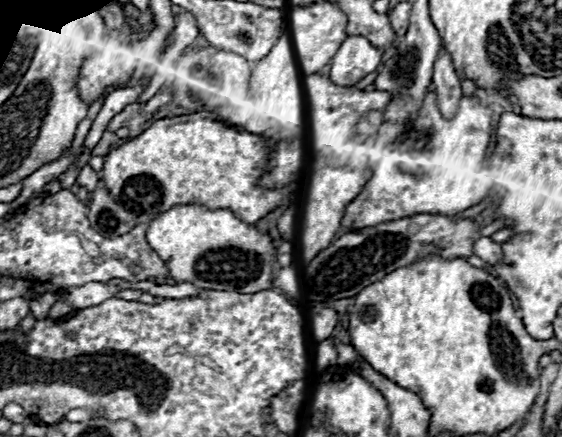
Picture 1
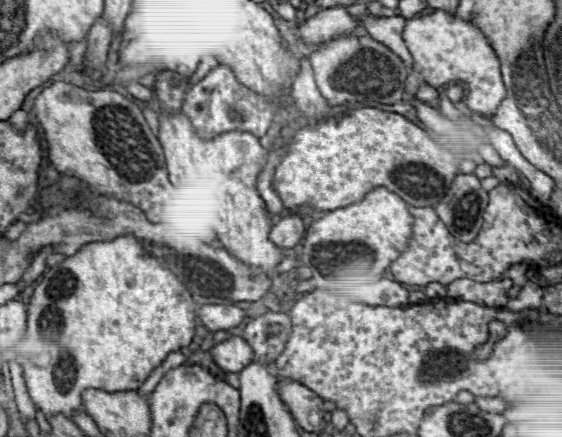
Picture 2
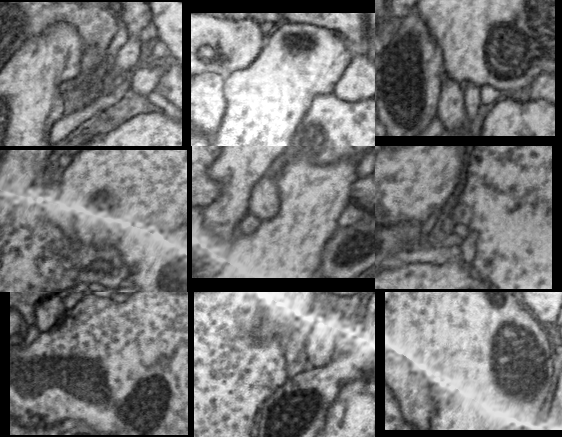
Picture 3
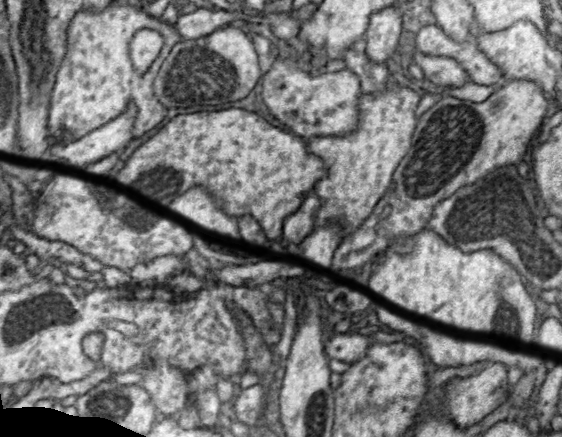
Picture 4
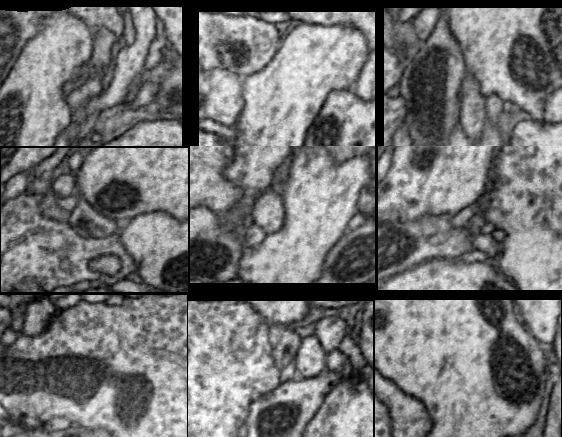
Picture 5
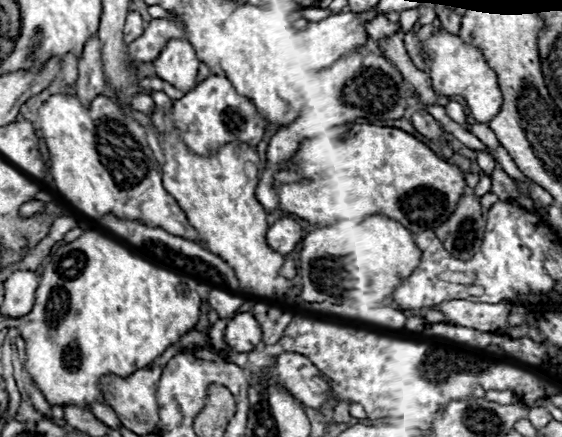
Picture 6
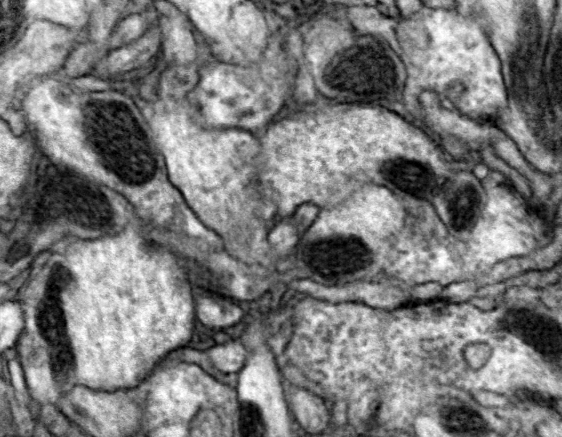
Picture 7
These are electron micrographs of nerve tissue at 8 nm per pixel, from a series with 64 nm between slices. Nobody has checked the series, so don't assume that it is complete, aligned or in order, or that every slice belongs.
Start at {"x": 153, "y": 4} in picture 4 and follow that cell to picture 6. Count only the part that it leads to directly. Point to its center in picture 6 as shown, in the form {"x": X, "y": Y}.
{"x": 408, "y": 19}

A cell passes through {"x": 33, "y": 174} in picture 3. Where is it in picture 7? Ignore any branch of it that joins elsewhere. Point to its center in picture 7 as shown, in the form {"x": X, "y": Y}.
{"x": 517, "y": 8}

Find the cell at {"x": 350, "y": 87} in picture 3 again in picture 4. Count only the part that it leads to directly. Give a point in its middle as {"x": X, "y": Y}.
{"x": 383, "y": 35}

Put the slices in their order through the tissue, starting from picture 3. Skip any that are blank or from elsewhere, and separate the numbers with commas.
3, 5, 1, 6, 2, 7, 4

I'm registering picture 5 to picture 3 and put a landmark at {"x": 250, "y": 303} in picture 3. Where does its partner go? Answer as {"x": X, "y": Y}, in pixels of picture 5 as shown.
{"x": 235, "y": 315}

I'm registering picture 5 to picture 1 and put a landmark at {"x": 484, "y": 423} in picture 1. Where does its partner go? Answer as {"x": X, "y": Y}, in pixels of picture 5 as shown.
{"x": 489, "y": 430}

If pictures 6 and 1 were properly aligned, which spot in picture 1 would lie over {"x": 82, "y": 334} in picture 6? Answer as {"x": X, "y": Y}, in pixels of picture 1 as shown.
{"x": 476, "y": 359}

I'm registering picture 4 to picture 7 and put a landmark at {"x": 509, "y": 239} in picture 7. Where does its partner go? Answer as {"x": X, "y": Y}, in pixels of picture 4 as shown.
{"x": 58, "y": 223}

